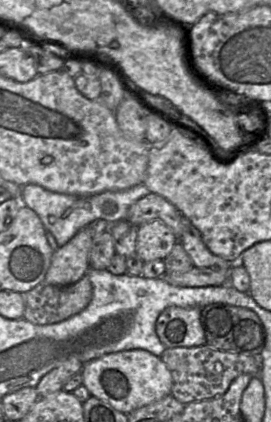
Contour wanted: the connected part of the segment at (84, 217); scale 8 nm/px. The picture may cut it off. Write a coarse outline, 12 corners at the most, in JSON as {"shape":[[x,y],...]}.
{"shape":[[143,183],[91,196],[22,187],[59,248],[95,220],[126,219]]}

